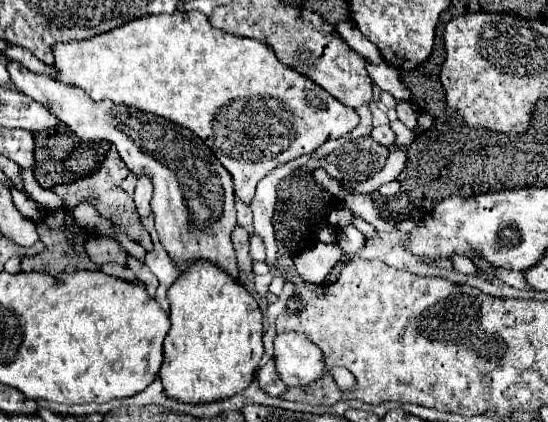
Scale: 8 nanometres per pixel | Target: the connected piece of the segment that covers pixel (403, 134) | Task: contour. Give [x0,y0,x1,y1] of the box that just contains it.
[391,119,413,145]

